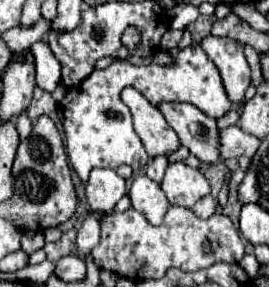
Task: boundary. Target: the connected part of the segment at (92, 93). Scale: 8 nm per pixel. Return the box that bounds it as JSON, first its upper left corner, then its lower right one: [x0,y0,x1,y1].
[58,44,232,184]

